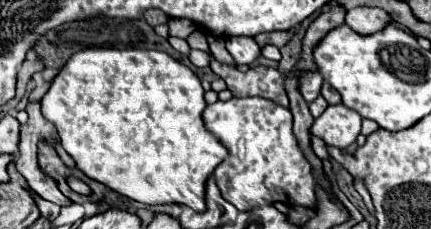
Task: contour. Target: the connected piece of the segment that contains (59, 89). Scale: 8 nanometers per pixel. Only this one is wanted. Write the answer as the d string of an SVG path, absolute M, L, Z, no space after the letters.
M87 48L77 52L41 100L43 116L55 124L61 146L87 178L141 204L183 204L195 212L205 212L207 178L229 156L203 124L205 106L201 80L191 68L165 52L135 48Z

